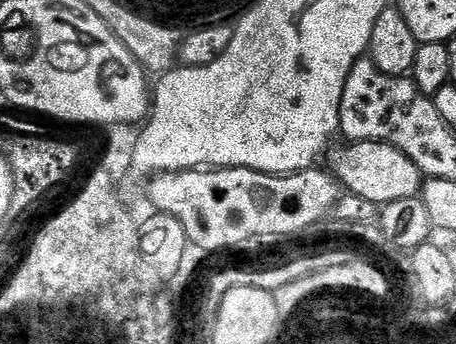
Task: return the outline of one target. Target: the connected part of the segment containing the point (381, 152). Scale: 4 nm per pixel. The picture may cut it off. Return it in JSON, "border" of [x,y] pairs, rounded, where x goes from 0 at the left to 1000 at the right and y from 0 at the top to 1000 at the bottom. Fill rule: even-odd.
{"border":[[[763,413],[761,427],[728,424],[721,439],[726,477],[721,494],[743,523],[746,547],[754,558],[800,573],[800,584],[818,584],[846,596],[882,578],[908,578],[921,564],[932,529],[928,500],[871,433],[851,416],[774,416]]]}

